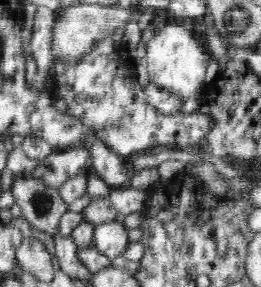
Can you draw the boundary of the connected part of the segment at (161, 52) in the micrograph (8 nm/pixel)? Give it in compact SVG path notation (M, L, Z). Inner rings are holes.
M170 24L160 29L146 45L146 56L149 81L187 99L194 97L196 91L205 85L204 78L210 52L194 36L194 30L188 30L182 24Z

